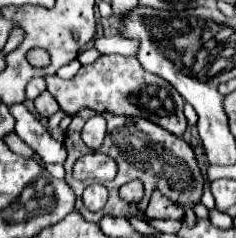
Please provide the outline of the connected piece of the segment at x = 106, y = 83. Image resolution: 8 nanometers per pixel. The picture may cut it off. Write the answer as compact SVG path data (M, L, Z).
M101 55L95 63L83 65L73 79L59 79L57 75L45 77L47 91L57 99L61 109L67 115L75 115L83 107L91 107L97 113L113 113L113 115L127 115L127 117L143 117L149 119L163 129L177 136L182 136L188 123L184 115L185 101L159 75L145 71L135 57L125 55Z

